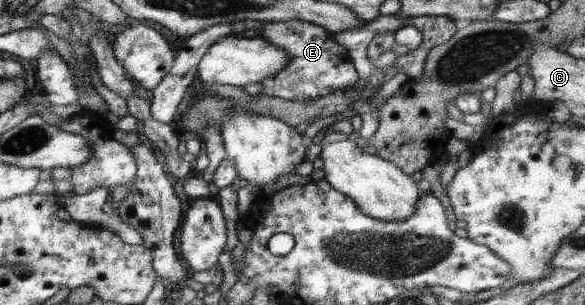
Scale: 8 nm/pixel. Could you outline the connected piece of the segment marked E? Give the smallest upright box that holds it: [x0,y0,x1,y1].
[258,19,359,101]

